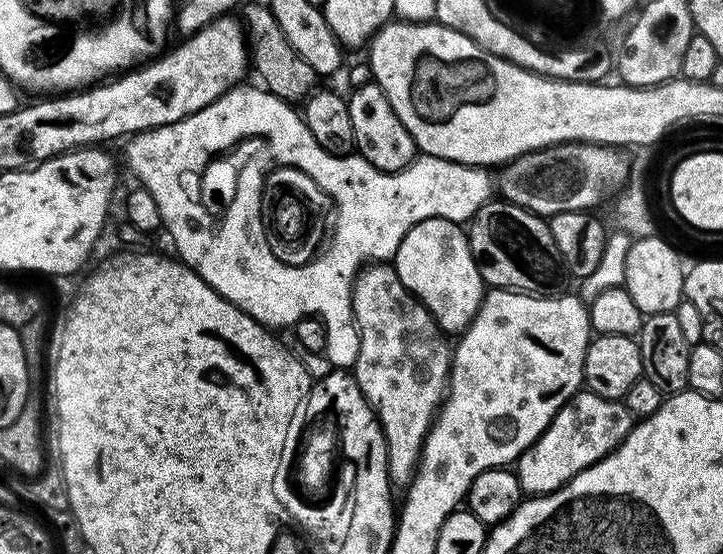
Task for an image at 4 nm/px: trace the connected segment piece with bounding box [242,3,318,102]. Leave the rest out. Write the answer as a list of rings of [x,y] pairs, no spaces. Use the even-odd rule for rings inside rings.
[[[263,3],[262,5],[246,5],[244,18],[242,17],[242,27],[246,33],[247,43],[250,45],[251,63],[253,65],[256,63],[256,72],[264,79],[262,81],[263,87],[281,100],[289,102],[303,101],[313,91],[314,85],[312,83],[318,80],[318,75],[292,49],[270,8]]]

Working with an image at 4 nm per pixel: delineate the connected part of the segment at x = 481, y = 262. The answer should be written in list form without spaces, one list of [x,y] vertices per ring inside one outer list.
[[[493,198],[472,217],[470,227],[472,256],[485,285],[529,294],[548,294],[559,289],[556,287],[560,284],[562,261],[545,217],[509,200]]]

